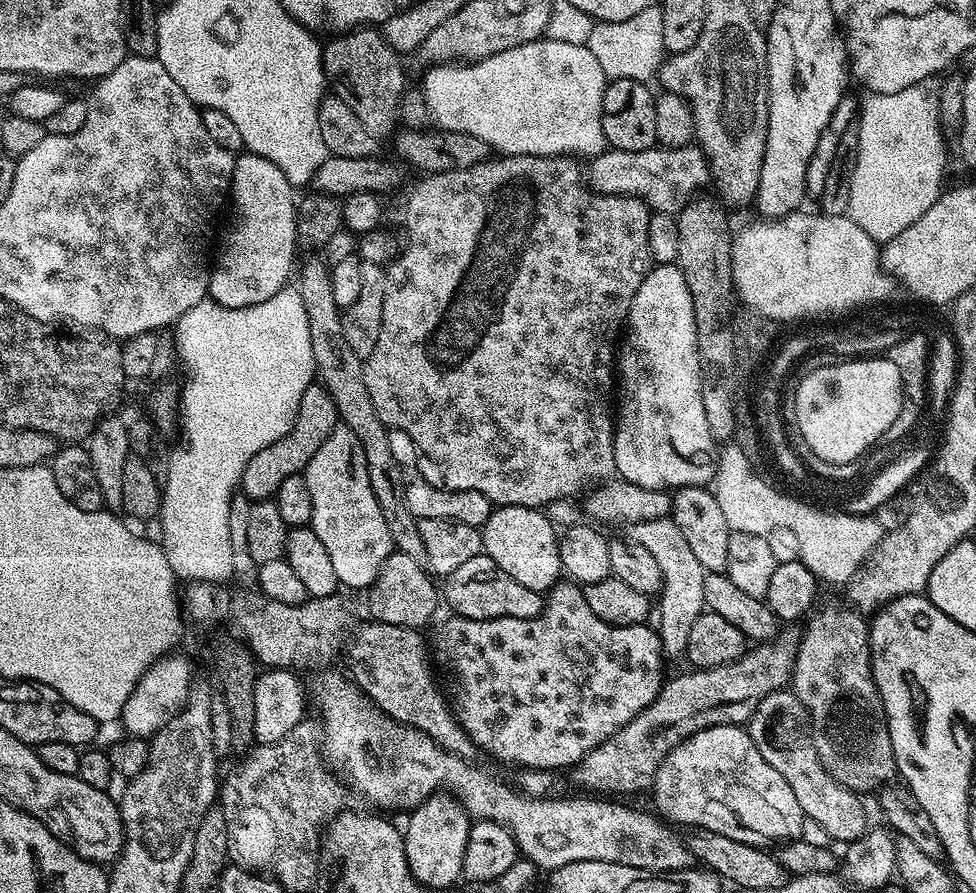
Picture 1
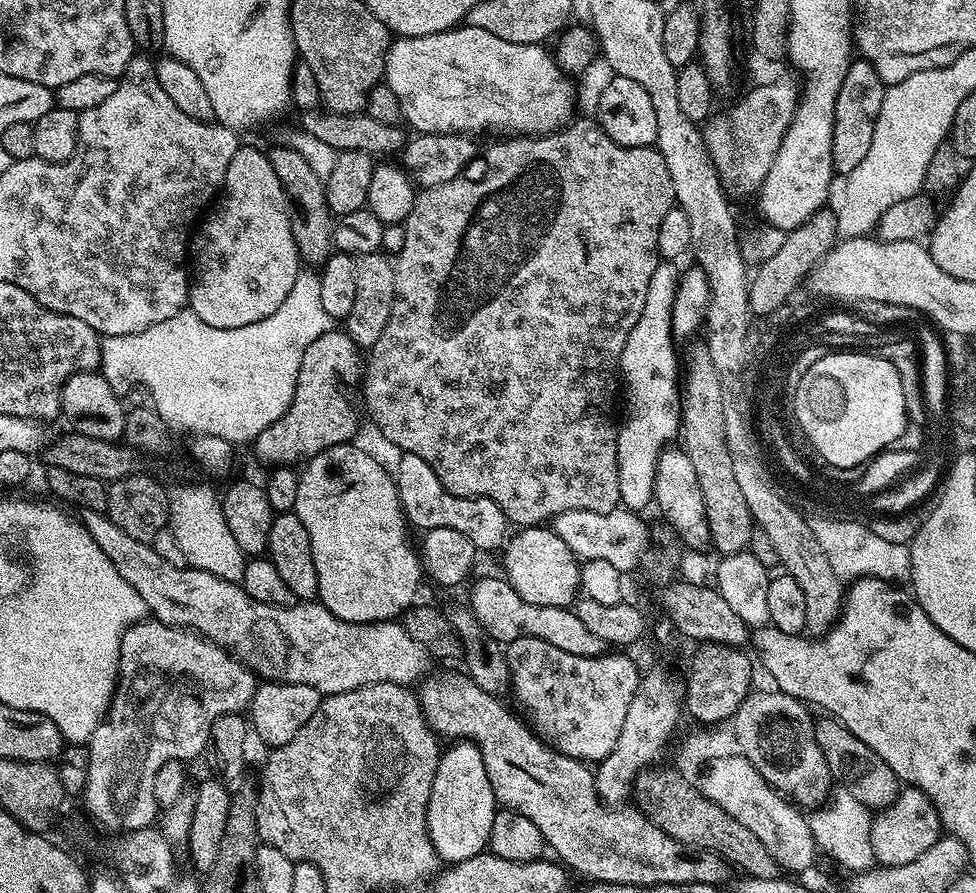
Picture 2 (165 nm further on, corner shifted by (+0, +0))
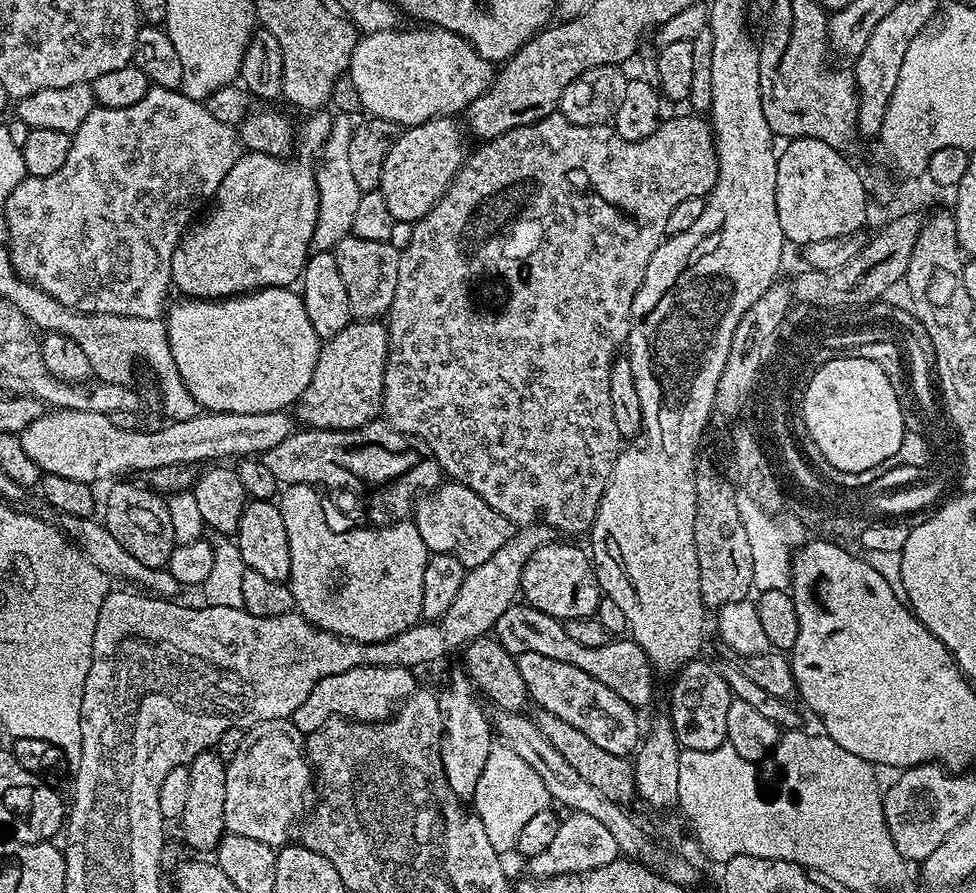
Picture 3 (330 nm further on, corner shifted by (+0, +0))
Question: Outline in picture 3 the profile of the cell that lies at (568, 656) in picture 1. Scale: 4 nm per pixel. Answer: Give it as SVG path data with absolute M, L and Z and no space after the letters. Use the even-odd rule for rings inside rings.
M521 652L516 657L518 671L533 705L537 709L558 714L562 722L570 722L577 730L582 730L594 746L602 746L609 754L631 757L637 751L642 739L642 728L636 721L637 709L632 708L610 690L610 686L602 686L598 678L590 678L586 670L578 670L578 666L570 666L570 662L558 662L558 658L546 658L546 654Z

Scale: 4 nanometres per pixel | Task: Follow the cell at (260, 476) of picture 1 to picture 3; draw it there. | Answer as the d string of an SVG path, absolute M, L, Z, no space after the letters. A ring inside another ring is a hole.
M356 320L320 345L314 378L299 398L294 416L301 425L330 430L354 430L381 415L388 361L388 325L380 320Z

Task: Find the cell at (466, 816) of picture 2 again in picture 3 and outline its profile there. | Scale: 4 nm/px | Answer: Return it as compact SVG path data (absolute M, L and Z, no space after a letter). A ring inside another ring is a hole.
M457 670L452 676L452 685L439 689L438 695L444 715L444 737L440 747L442 766L446 770L450 790L454 790L454 794L460 797L461 801L468 802L473 799L478 780L485 769L486 758L494 745L494 729L489 713L484 713L484 708L480 705L481 697L477 689L463 671Z

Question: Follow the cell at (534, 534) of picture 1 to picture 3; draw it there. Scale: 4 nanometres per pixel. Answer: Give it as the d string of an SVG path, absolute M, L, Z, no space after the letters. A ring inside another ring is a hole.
M553 542L530 554L530 562L520 571L520 591L532 607L556 620L595 616L602 599L595 563L587 551L572 544Z

